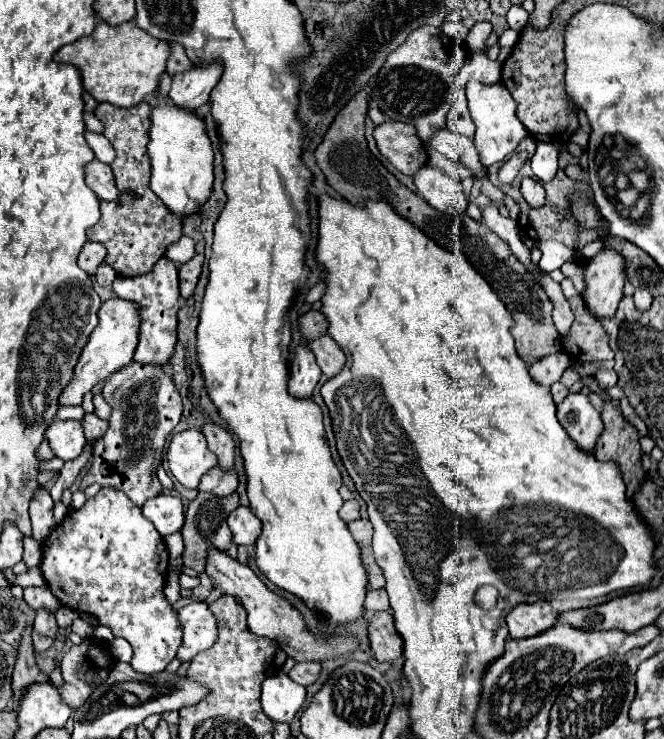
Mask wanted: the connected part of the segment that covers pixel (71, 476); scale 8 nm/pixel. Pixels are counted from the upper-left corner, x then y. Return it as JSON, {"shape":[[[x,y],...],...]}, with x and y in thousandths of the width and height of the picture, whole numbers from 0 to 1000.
{"shape":[[[136,601],[127,606],[127,612],[123,612],[117,620],[111,620],[108,625],[99,625],[99,628],[96,628],[96,633],[93,633],[93,636],[90,636],[90,641],[87,641],[84,655],[81,655],[81,658],[78,658],[78,663],[75,663],[75,671],[78,671],[81,682],[93,677],[93,666],[111,655],[111,650],[114,650],[117,639],[130,631],[130,625],[133,625],[133,622],[136,622]]]}

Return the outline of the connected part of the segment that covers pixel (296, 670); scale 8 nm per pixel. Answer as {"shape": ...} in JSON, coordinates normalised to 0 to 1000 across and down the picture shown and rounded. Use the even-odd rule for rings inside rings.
{"shape":[[[449,896],[449,899],[434,909],[434,915],[437,915],[446,926],[452,926],[452,928],[467,928],[467,926],[473,926],[473,923],[479,920],[482,907],[485,907],[482,896]]]}

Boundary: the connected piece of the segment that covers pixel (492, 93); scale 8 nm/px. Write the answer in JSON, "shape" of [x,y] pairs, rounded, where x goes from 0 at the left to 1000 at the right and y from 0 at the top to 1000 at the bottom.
{"shape":[[[708,108],[702,116],[705,138],[708,138],[708,157],[717,168],[717,181],[714,181],[714,195],[723,206],[723,217],[729,225],[741,225],[747,219],[762,217],[780,198],[780,192],[795,184],[795,176],[777,157],[777,138],[768,130],[768,124],[750,111],[741,116],[723,114],[717,108]]]}

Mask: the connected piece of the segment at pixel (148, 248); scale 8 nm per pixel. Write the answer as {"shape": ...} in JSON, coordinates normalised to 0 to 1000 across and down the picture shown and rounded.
{"shape":[[[154,138],[145,146],[145,157],[157,168],[157,184],[169,192],[175,203],[175,217],[169,233],[175,238],[175,252],[181,268],[175,273],[154,271],[154,295],[139,306],[130,319],[160,333],[160,357],[166,357],[178,373],[211,373],[229,365],[229,360],[247,346],[250,336],[271,325],[274,295],[256,290],[247,273],[226,257],[226,211],[223,211],[223,179],[226,179],[226,152],[229,143],[214,138],[202,146],[178,146],[172,141]]]}

